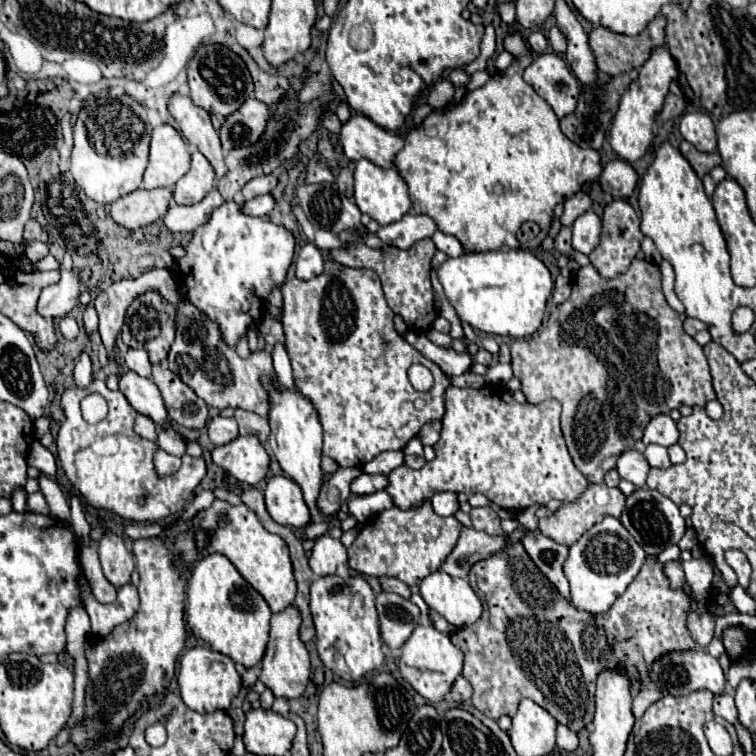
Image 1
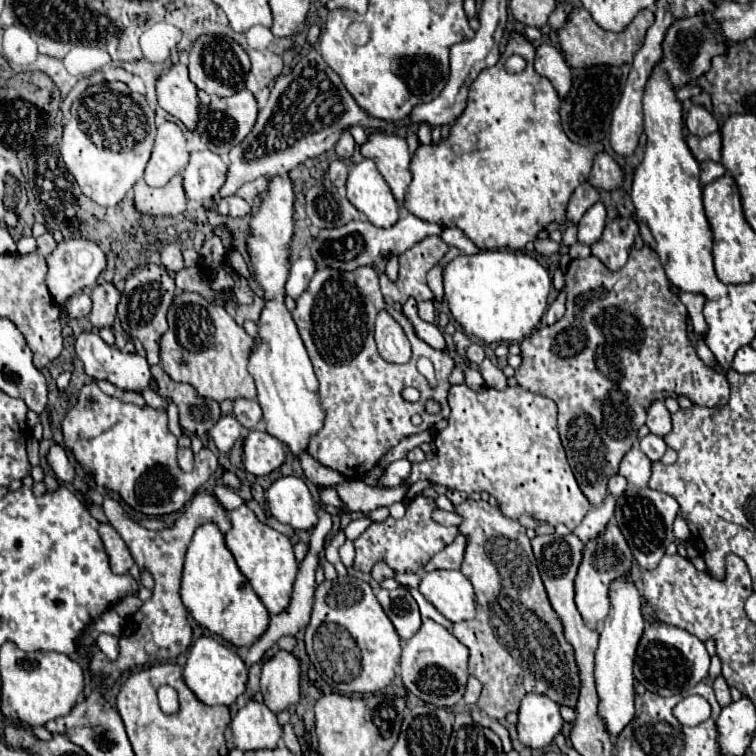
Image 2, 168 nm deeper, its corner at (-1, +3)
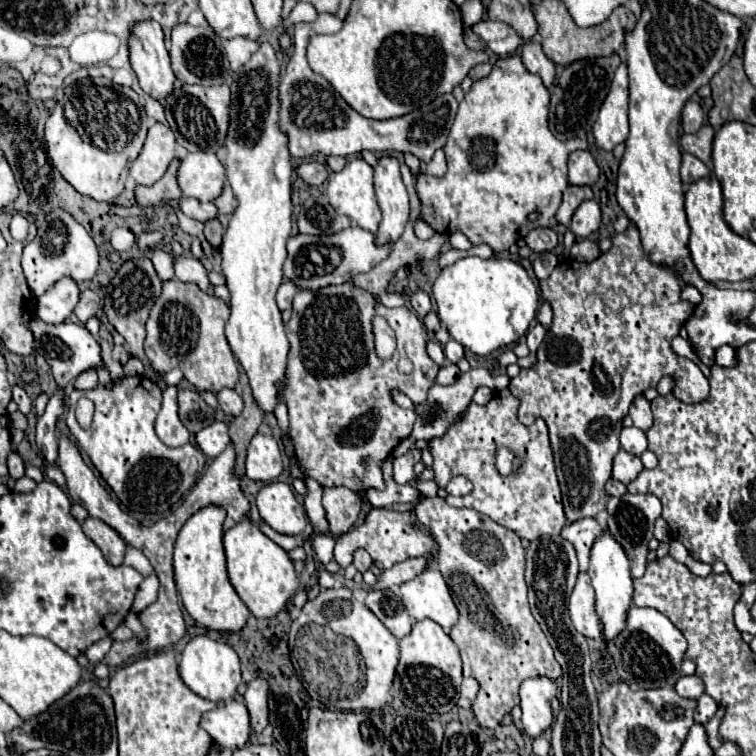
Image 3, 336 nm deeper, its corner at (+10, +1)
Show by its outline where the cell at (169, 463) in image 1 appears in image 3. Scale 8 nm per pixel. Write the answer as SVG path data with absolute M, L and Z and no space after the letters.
M168 386L164 390L162 410L156 418L156 434L166 446L182 446L190 440L188 428L178 418L178 386Z

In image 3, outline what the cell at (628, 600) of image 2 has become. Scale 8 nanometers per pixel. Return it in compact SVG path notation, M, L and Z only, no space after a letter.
M604 528L604 534L596 538L590 550L590 570L592 586L596 590L596 612L604 622L604 640L614 640L620 630L624 630L624 614L632 604L632 576L630 576L630 558L620 542L612 538L612 534Z

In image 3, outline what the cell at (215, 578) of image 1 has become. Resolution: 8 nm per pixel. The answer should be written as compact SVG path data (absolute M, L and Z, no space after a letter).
M204 506L196 514L192 514L186 524L182 526L176 548L174 548L174 578L182 602L188 614L200 622L202 626L218 632L236 632L244 626L244 618L250 616L250 610L236 594L234 586L230 584L226 572L226 556L224 556L224 518L226 510L222 506Z

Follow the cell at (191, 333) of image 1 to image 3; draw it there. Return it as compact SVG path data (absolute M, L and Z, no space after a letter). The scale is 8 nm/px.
M178 278L166 280L146 322L144 352L154 370L170 372L172 368L180 368L184 378L198 392L210 390L216 394L222 388L234 388L240 374L236 358L224 336L228 316L230 308L224 300L206 294L196 284L180 282Z

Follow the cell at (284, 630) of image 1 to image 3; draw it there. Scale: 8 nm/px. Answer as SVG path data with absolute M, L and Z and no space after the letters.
M260 678L250 682L244 700L250 714L252 732L262 732L268 726L268 682L260 682Z

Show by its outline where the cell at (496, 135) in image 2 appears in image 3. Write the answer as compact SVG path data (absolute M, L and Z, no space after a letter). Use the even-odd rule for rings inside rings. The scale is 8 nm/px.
M520 56L500 58L488 78L476 80L472 90L466 92L458 106L456 120L450 128L446 150L448 170L446 176L434 178L428 174L416 174L416 192L422 202L420 218L424 218L436 232L452 234L462 232L472 244L490 244L494 252L504 254L512 244L524 238L530 230L544 226L556 228L556 210L562 202L562 194L568 188L568 154L572 150L588 149L586 139L574 137L562 142L554 138L548 128L550 94L546 86L530 74ZM536 212L538 220L528 220L528 214Z

